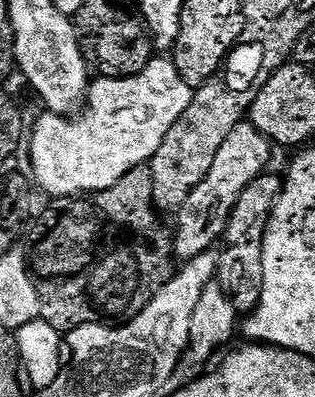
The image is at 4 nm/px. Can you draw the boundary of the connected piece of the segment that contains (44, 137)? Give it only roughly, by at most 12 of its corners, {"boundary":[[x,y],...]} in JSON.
{"boundary":[[170,57],[42,115],[32,179],[103,191],[149,164],[192,98]]}

